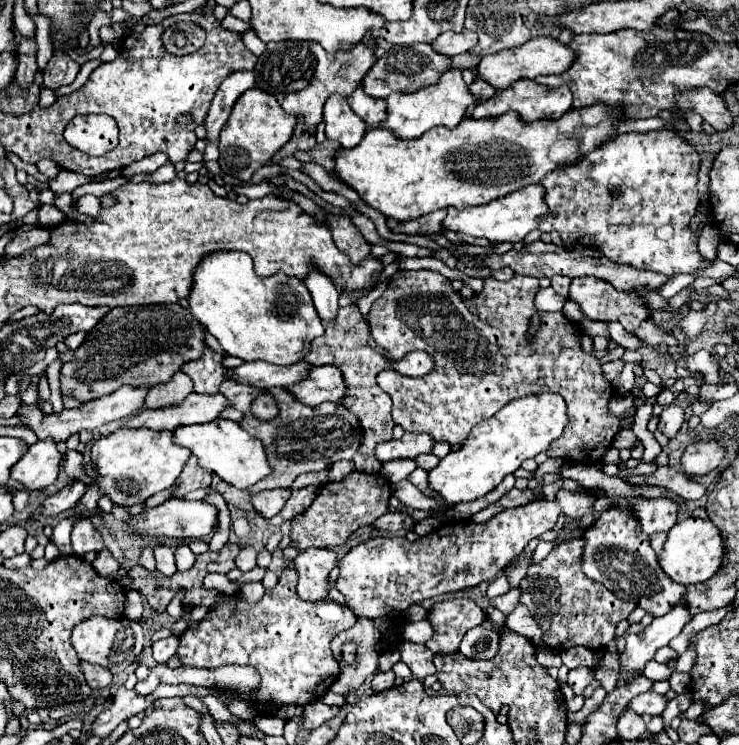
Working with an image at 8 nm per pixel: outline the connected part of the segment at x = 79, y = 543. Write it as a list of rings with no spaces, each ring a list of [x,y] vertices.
[[[88,517],[80,519],[80,521],[74,525],[74,529],[72,529],[72,549],[74,549],[76,555],[104,549],[102,537],[100,537],[100,533],[92,527],[92,523],[90,523]]]

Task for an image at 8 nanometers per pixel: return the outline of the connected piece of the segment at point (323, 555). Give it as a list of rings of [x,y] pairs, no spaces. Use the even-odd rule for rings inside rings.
[[[310,547],[300,551],[294,559],[298,573],[298,595],[306,601],[322,601],[328,591],[328,573],[336,565],[336,553],[332,549]]]

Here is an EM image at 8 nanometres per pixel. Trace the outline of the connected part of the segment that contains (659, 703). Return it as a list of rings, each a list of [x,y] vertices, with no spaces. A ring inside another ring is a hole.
[[[640,693],[638,697],[634,697],[630,703],[628,703],[628,711],[634,711],[638,715],[644,715],[644,713],[650,713],[650,715],[658,715],[666,709],[666,697],[664,695],[658,695],[658,693]]]

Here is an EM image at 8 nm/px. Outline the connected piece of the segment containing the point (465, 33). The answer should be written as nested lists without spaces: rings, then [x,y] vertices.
[[[462,29],[460,33],[446,33],[446,35],[440,35],[432,47],[442,53],[442,55],[448,55],[448,57],[454,57],[458,53],[466,53],[470,51],[474,45],[478,43],[478,35],[470,29]]]

